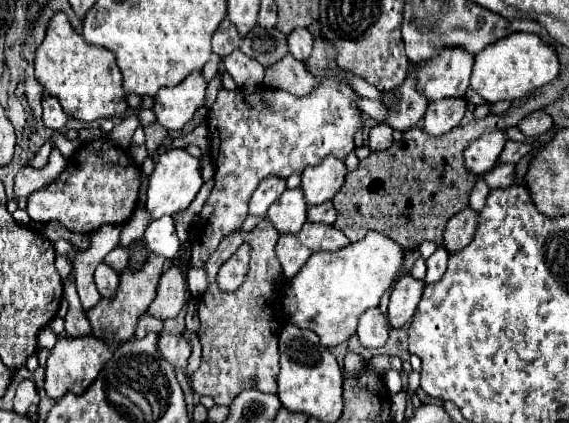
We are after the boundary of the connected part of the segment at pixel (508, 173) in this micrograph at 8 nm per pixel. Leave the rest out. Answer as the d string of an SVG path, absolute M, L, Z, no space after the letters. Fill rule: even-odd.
M503 163L503 165L495 165L493 171L489 171L487 175L483 175L483 179L487 181L487 185L491 189L497 187L511 187L515 183L515 165Z

